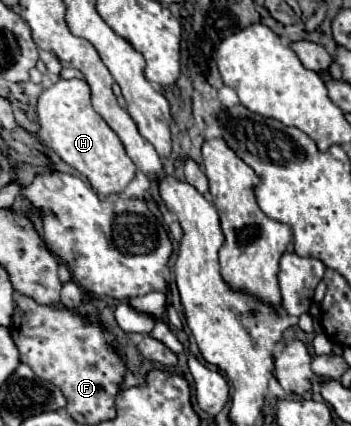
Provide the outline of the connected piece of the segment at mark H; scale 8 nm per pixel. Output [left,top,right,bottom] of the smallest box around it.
[38,80,136,196]

